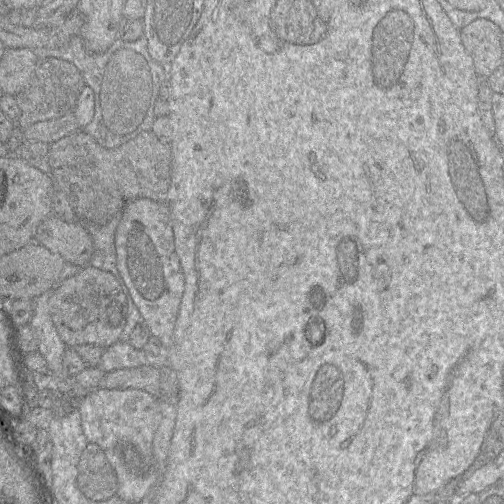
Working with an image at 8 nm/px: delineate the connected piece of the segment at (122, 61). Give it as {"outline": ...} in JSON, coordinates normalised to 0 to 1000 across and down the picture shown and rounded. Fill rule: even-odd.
{"outline":[[[159,69],[141,75],[137,85],[119,97],[73,95],[65,99],[75,117],[109,113],[131,119],[159,141],[169,167],[187,183],[187,232],[165,258],[183,270],[206,294],[230,294],[268,274],[278,262],[300,258],[310,234],[306,208],[315,194],[319,167],[333,157],[333,133],[325,133],[304,119],[294,103],[294,85],[288,71],[266,83],[230,81],[204,105],[181,105],[167,89]]]}

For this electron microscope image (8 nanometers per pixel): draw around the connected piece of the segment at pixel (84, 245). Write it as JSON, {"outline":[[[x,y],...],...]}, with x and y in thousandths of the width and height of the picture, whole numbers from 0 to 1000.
{"outline":[[[105,423],[73,448],[67,480],[155,530],[177,526],[187,498],[167,442],[153,437],[129,440]]]}

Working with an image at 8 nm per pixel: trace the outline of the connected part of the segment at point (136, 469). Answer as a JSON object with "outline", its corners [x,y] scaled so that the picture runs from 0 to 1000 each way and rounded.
{"outline":[[[194,768],[167,788],[155,813],[175,879],[190,881],[204,893],[232,942],[230,982],[252,996],[276,998],[317,952],[315,925],[302,893],[317,837],[313,792],[276,772]]]}

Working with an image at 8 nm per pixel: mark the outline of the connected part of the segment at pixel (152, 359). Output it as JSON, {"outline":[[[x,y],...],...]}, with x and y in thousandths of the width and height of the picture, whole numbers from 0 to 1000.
{"outline":[[[234,677],[210,690],[194,728],[206,740],[214,740],[234,732],[266,730],[294,722],[315,730],[319,716],[323,716],[321,704],[292,704],[282,692],[266,690],[256,679]]]}

